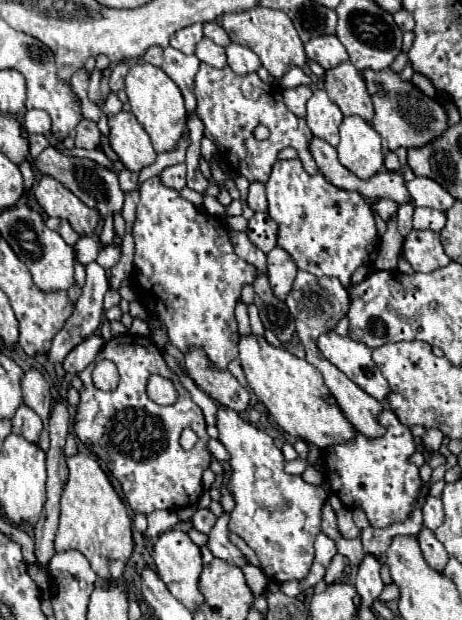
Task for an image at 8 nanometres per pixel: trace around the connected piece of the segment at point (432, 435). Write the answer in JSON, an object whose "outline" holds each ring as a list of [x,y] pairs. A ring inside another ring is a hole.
{"outline":[[[429,428],[427,434],[423,436],[425,450],[427,450],[427,452],[437,452],[439,446],[441,446],[441,440],[443,440],[443,432],[439,432],[437,428]]]}

